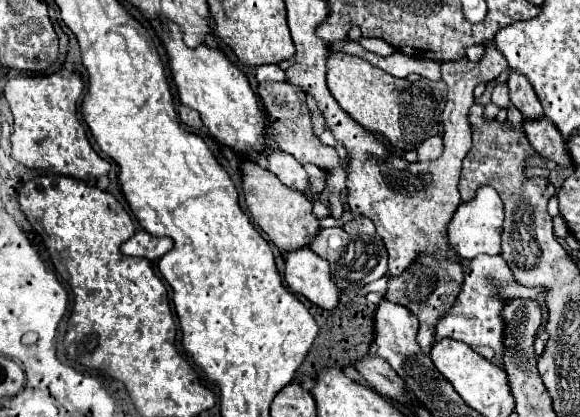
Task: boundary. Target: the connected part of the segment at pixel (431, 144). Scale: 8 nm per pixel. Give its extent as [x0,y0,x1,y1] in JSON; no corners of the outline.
[419,135,443,161]

